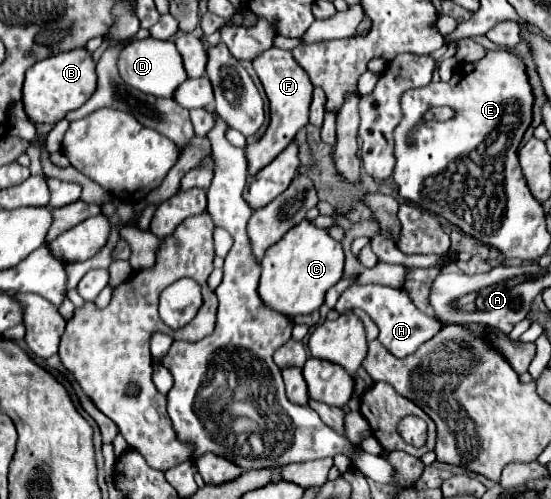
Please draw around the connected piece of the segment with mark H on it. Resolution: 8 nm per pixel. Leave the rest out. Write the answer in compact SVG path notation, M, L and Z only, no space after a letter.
M361 285L361 287L349 287L343 291L337 311L345 313L345 309L363 309L379 327L379 341L395 355L395 357L407 357L419 349L419 345L427 343L435 333L439 333L441 323L427 317L425 313L419 313L415 309L415 303L411 297L407 297L407 291L403 289L393 289L393 287L381 287L381 285Z

